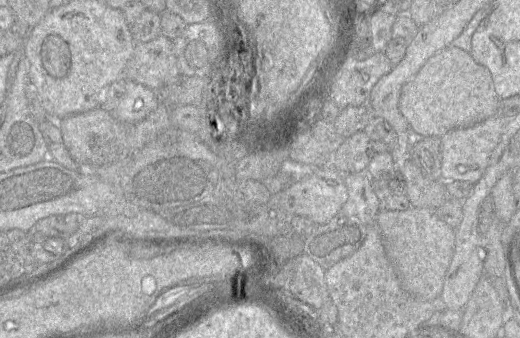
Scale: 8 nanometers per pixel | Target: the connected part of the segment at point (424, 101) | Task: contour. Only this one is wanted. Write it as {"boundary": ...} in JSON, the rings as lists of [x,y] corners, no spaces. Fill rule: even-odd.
{"boundary":[[[448,46],[431,56],[417,74],[403,85],[398,108],[415,133],[422,137],[441,137],[450,130],[469,127],[498,114],[499,100],[490,71],[478,64],[470,52]]]}

